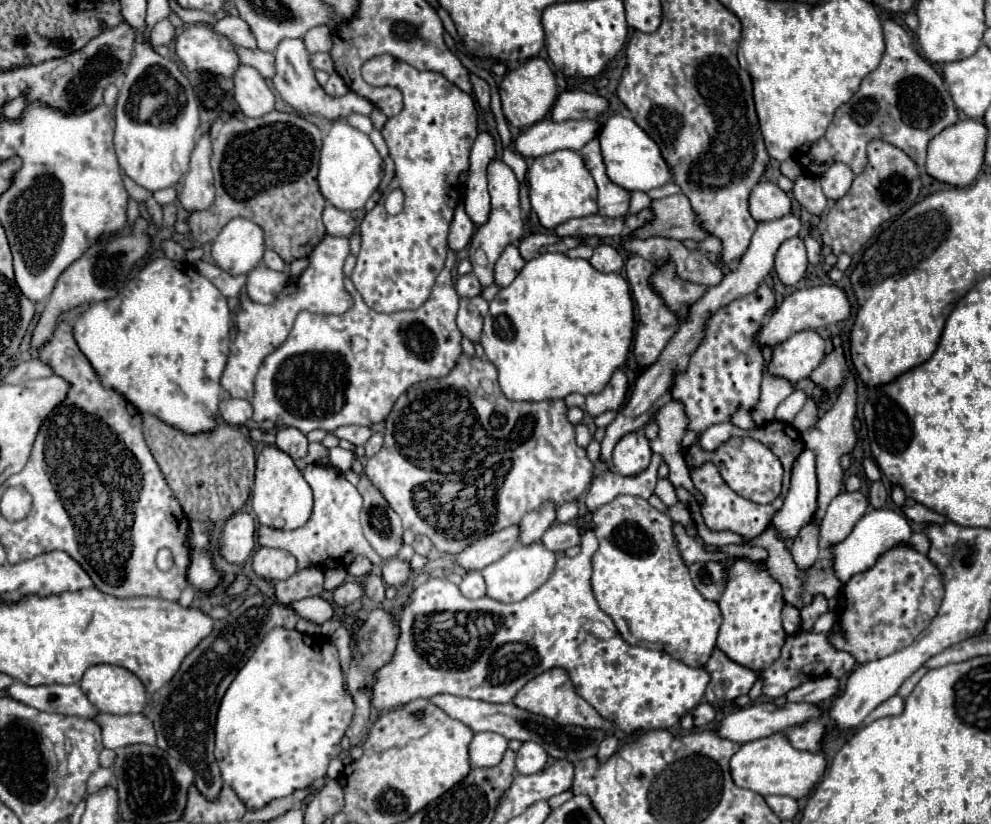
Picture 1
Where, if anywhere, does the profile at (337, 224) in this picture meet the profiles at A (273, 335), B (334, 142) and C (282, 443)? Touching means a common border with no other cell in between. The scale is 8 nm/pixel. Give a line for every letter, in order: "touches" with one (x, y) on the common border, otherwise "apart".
A: touches (337, 235)
B: touches (340, 208)
C: apart

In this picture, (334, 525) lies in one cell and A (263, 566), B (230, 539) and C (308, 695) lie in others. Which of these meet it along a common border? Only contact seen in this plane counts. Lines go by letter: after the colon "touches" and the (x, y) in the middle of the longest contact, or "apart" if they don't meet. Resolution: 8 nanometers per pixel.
A: touches (283, 550)
B: touches (255, 536)
C: apart

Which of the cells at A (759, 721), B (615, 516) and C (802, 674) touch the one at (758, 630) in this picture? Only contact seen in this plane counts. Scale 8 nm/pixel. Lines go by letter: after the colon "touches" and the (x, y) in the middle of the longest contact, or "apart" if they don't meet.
A: apart
B: touches (677, 546)
C: touches (776, 658)

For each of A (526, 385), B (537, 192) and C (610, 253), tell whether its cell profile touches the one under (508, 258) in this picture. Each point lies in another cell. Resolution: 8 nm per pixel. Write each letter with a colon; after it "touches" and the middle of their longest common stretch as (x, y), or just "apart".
A: touches (515, 277)
B: apart
C: apart

